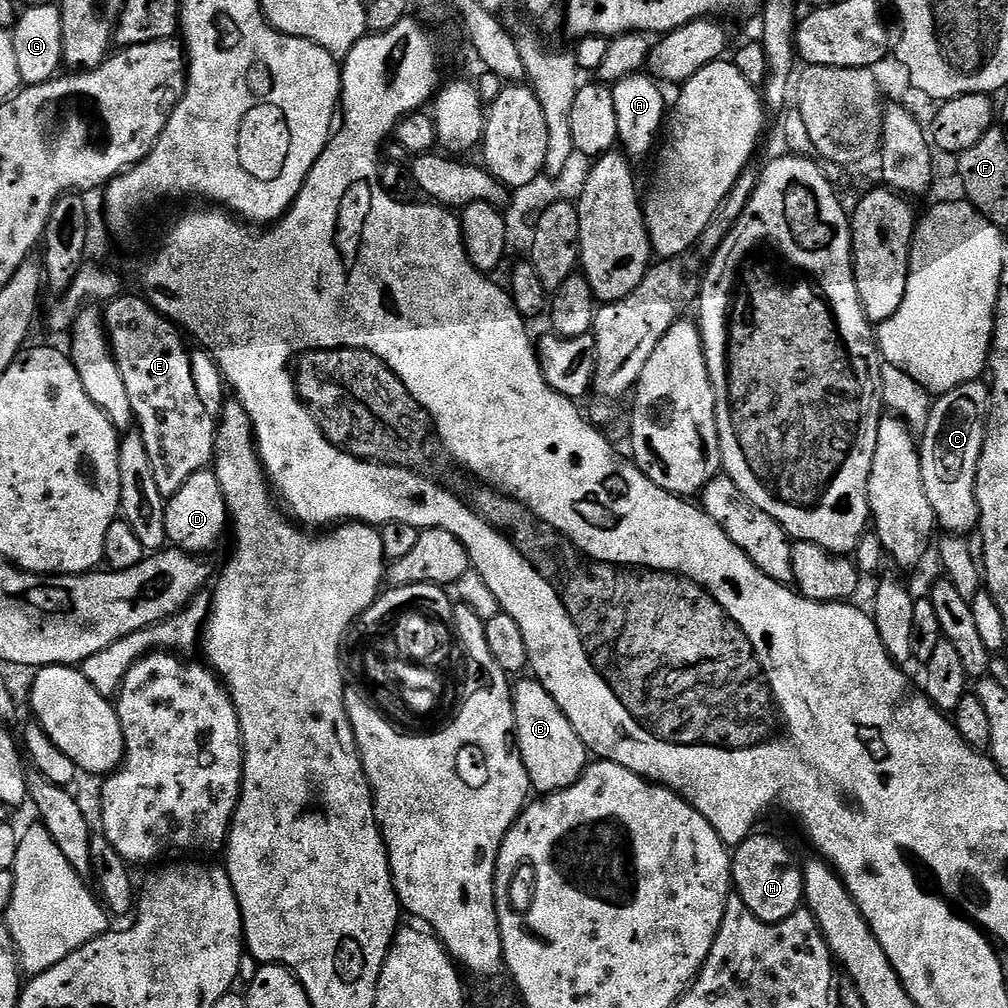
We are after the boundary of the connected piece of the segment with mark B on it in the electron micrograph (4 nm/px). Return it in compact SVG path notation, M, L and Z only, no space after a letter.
M535 678L527 679L521 679L519 681L521 684L517 683L512 690L512 705L514 706L514 718L516 719L516 731L514 733L516 748L519 750L522 762L526 766L526 774L532 783L532 792L536 794L560 792L574 782L578 782L578 778L590 763L590 753L587 746L582 742L582 738L578 738L574 726L570 726L566 714L562 714L558 702L554 702L554 698L550 698L546 686L542 686L539 680Z

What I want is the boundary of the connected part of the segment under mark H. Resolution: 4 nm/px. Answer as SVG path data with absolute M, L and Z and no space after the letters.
M753 834L747 840L735 845L732 857L732 887L735 895L746 902L750 914L754 914L762 922L767 924L777 924L783 920L788 920L790 914L801 911L804 900L804 869L801 861L796 861L792 857L792 852L780 840L775 840L772 836L759 836Z

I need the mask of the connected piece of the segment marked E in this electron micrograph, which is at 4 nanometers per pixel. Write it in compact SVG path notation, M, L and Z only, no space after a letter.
M121 294L106 304L103 313L112 353L118 362L118 370L122 370L122 382L126 382L130 406L136 415L135 427L142 434L142 442L146 442L146 450L150 453L150 466L154 466L158 490L162 490L165 498L173 496L182 490L182 486L186 486L186 482L190 482L190 478L194 478L194 474L205 471L213 463L217 417L211 416L202 406L202 398L198 398L198 389L194 387L192 352L184 345L185 337L181 329L140 294Z

